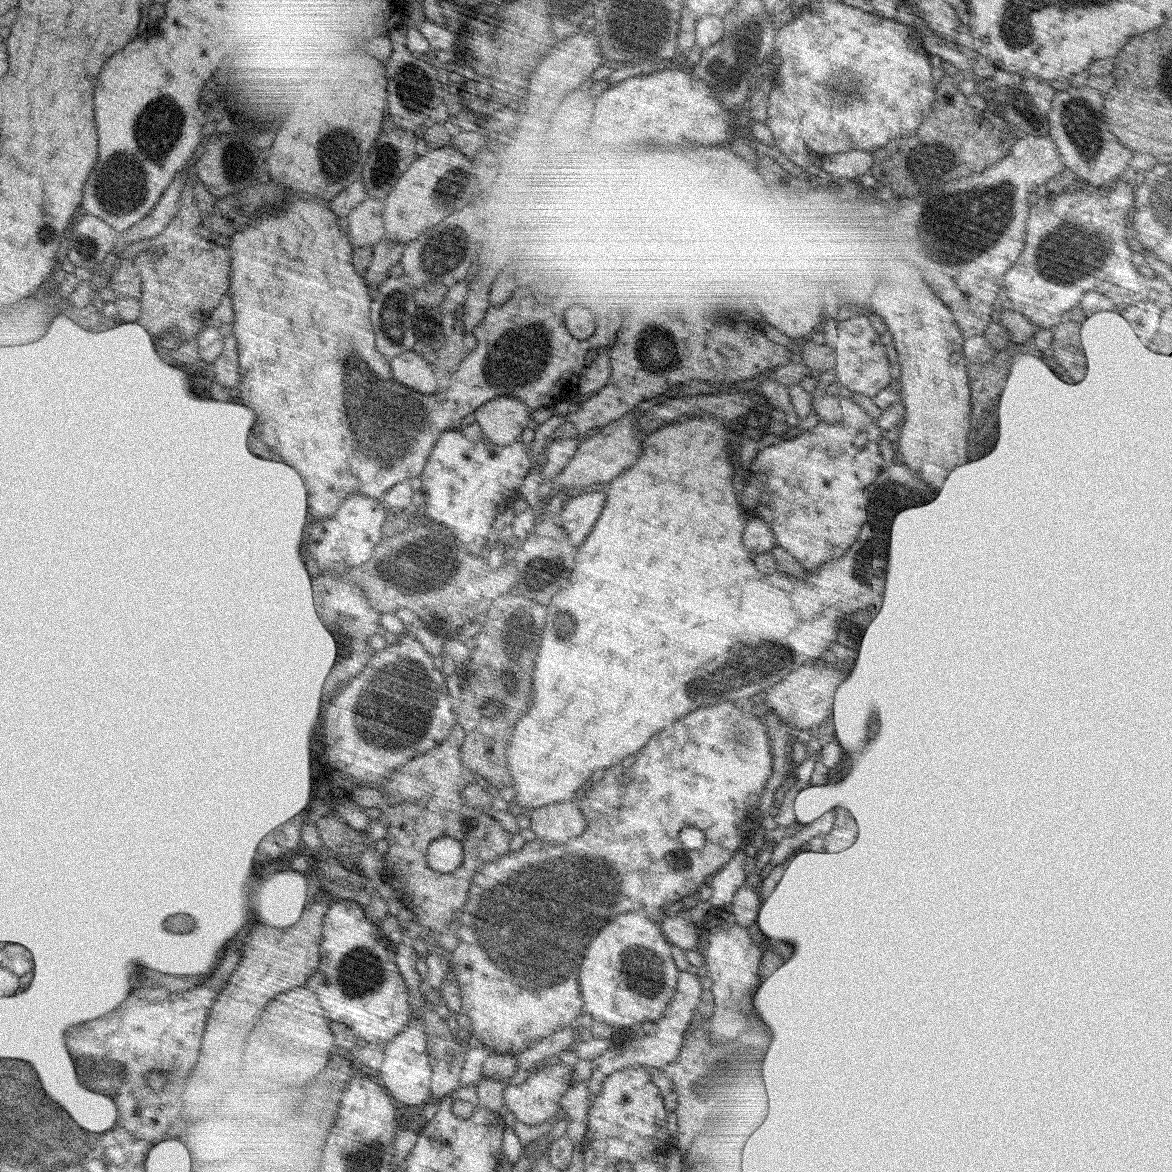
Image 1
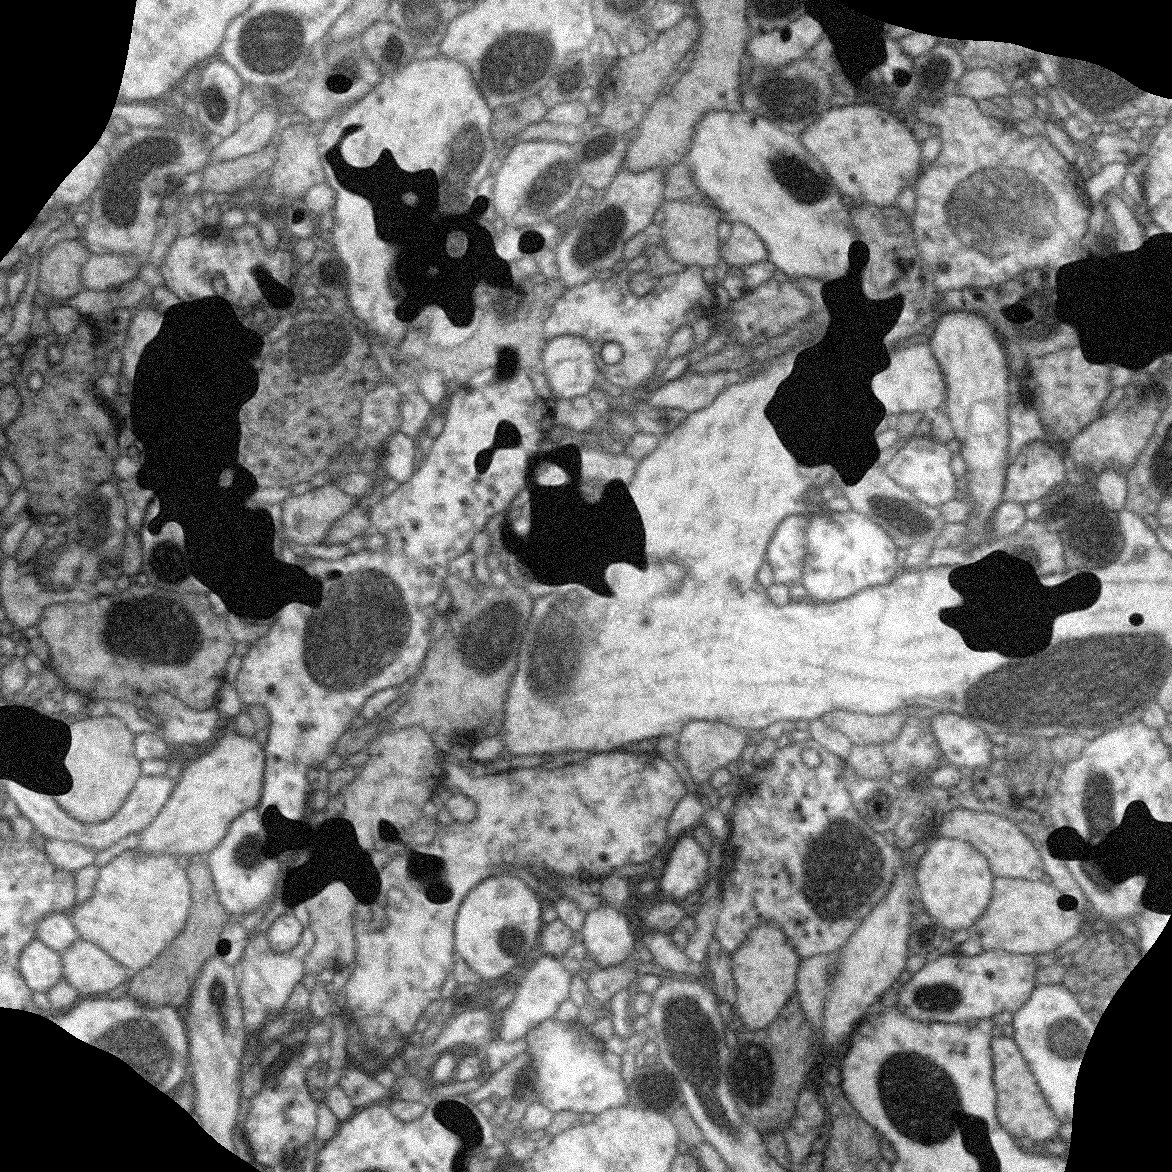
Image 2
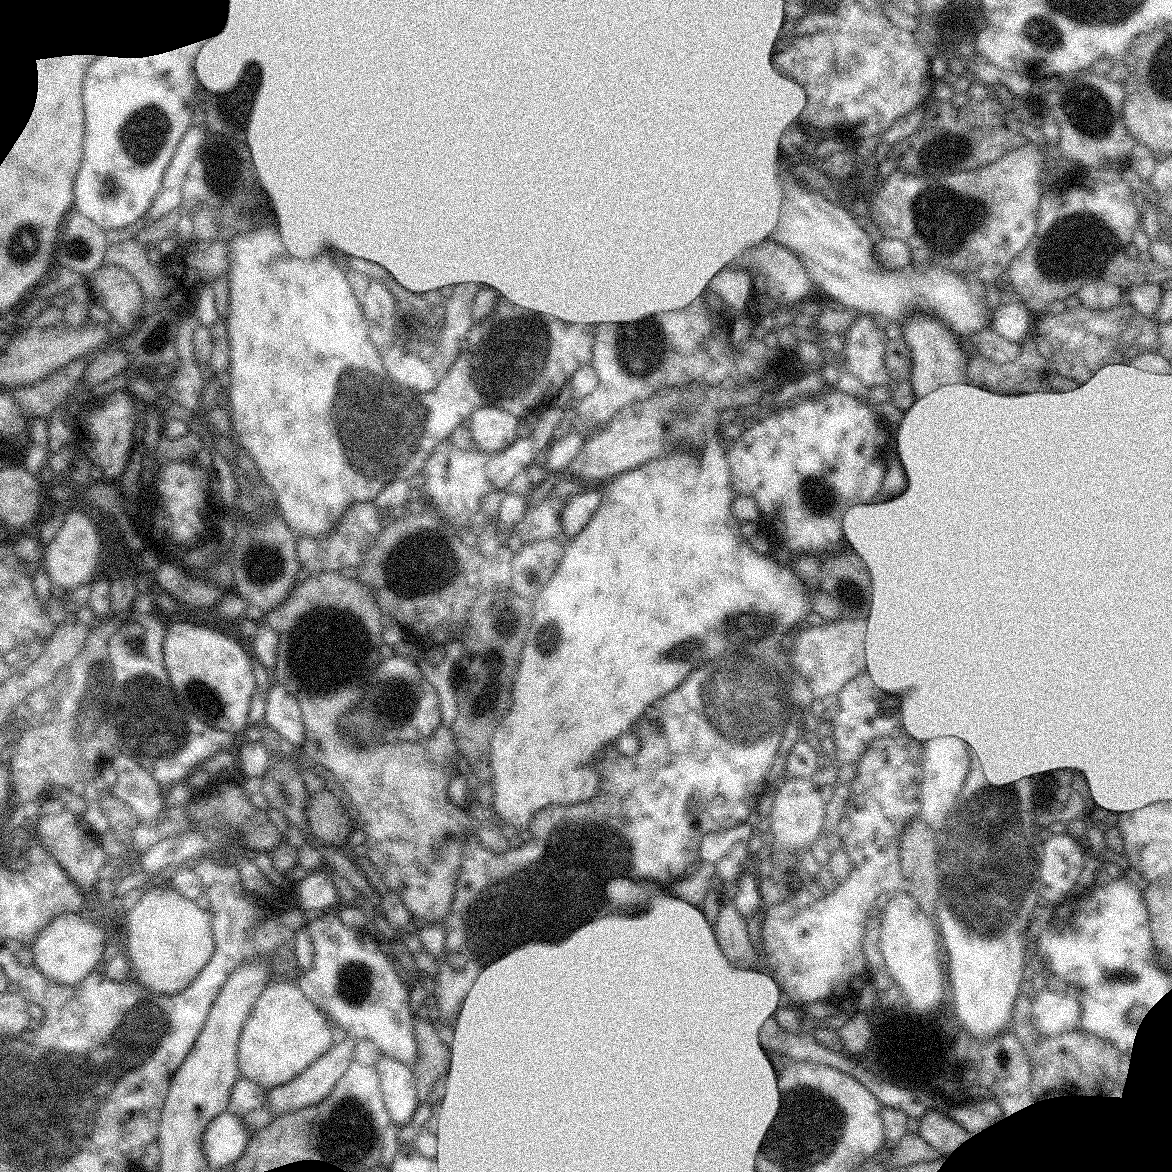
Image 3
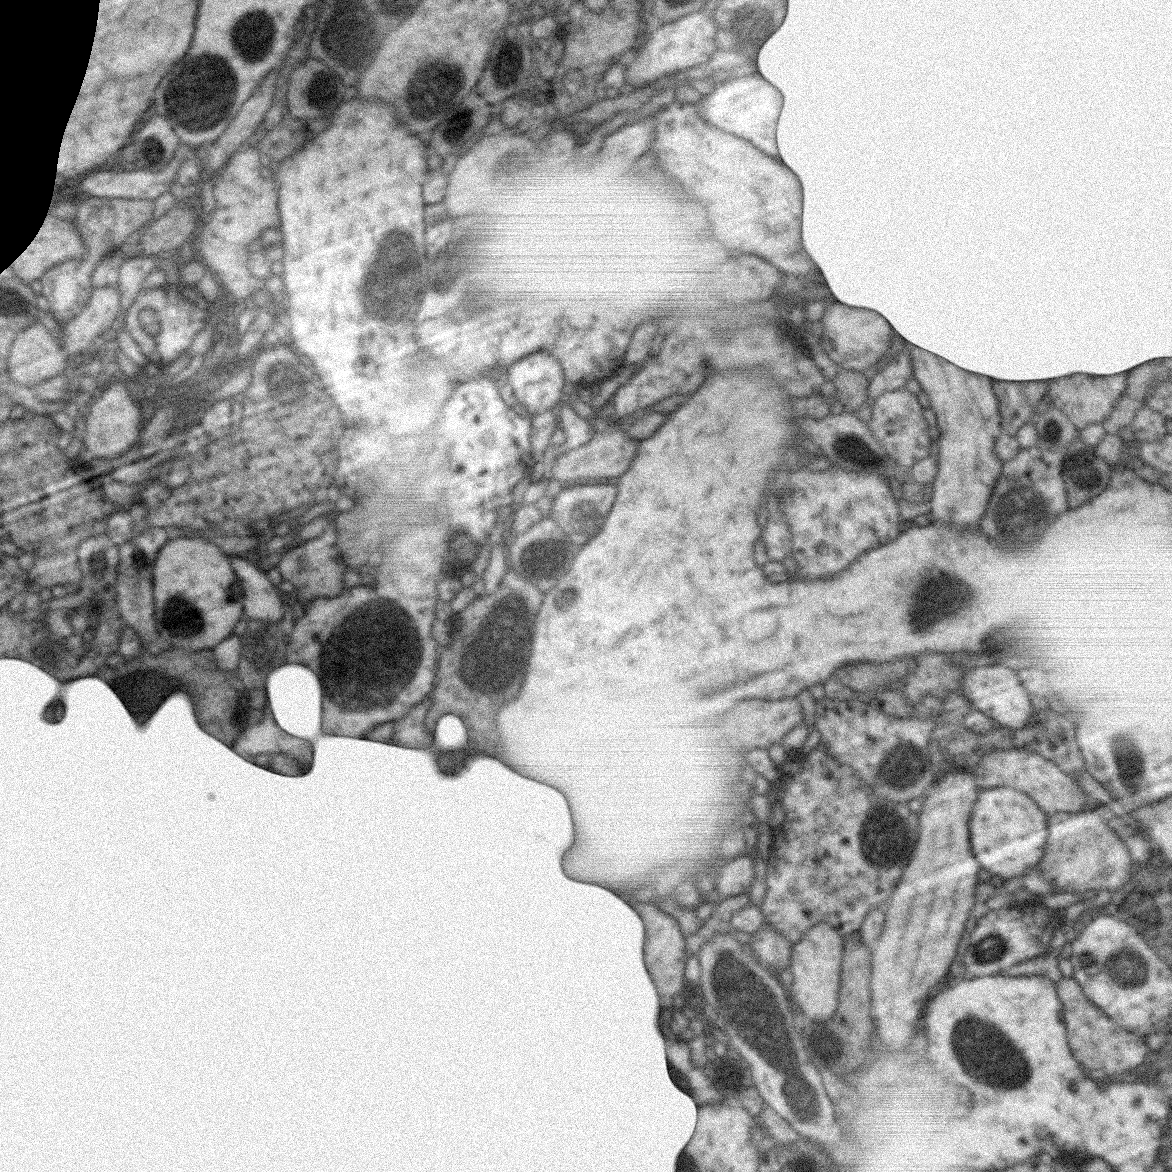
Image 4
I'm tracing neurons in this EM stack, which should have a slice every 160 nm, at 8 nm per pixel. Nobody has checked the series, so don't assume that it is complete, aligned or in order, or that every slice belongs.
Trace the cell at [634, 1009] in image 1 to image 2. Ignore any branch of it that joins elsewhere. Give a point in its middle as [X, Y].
[496, 928]

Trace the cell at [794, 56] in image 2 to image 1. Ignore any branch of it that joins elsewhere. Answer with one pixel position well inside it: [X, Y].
[561, 73]

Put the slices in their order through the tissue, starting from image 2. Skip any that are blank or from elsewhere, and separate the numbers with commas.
2, 4, 1, 3

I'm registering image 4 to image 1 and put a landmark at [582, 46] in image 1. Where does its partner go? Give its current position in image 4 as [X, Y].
[680, 38]

